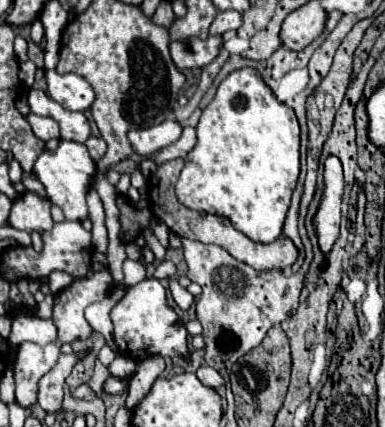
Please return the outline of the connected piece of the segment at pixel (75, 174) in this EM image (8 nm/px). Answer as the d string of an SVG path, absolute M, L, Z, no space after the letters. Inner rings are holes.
M59 141L55 151L43 151L35 161L35 175L47 187L47 197L53 205L61 207L69 221L83 221L87 219L87 203L85 195L95 177L95 161L89 157L87 147L83 143L73 141Z

